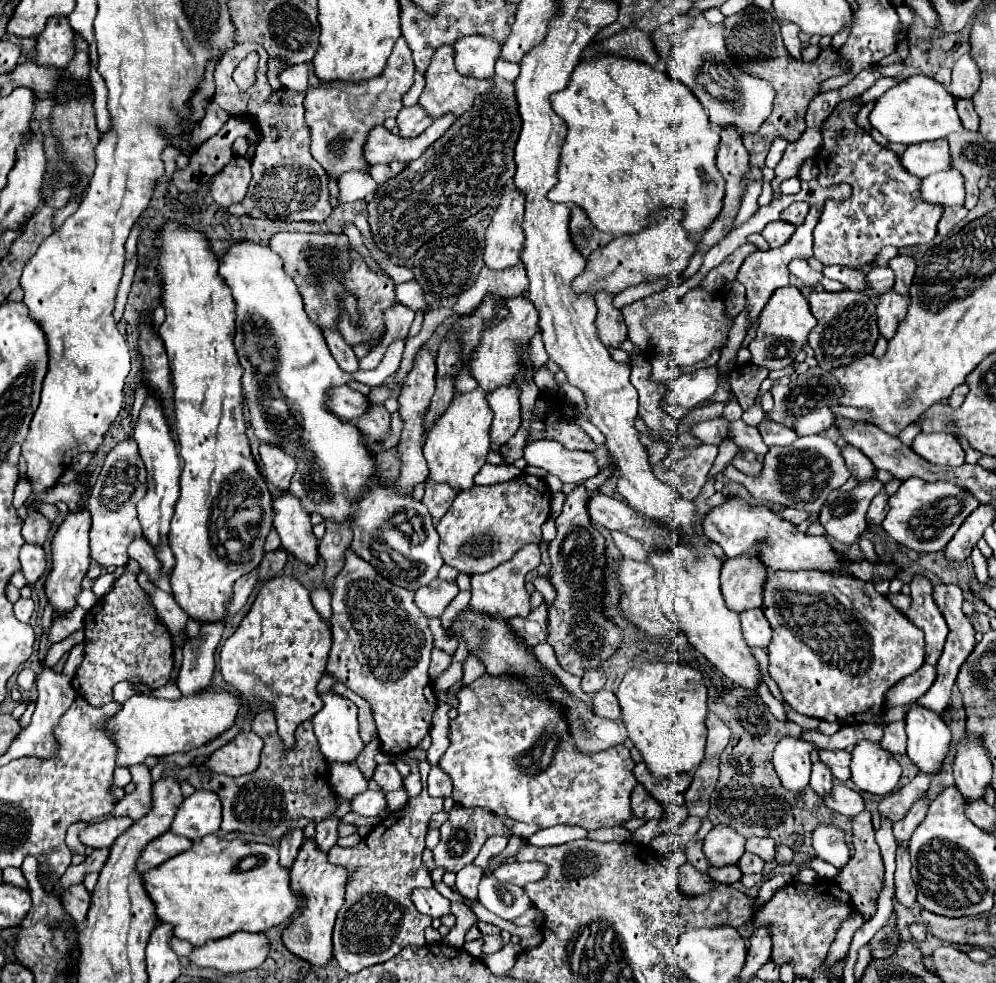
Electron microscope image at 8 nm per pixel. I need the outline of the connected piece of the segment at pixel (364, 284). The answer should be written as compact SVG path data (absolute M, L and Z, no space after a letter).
M351 246L351 256L353 256L353 266L351 266L351 270L345 274L345 286L347 286L347 290L349 290L351 294L355 294L357 300L359 300L361 328L355 328L355 326L347 320L347 316L343 316L343 318L339 320L339 332L341 332L341 336L347 340L347 344L355 346L355 344L361 344L361 342L379 338L381 332L385 330L383 310L395 302L395 292L393 292L395 282L393 282L391 278L387 278L387 276L381 276L381 274L371 272L371 270L367 268L367 264L363 262L363 258L353 250L353 246Z

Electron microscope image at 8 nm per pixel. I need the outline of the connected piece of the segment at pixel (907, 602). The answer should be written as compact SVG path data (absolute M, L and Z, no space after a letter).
M887 594L887 600L899 610L899 612L907 612L907 608L911 606L911 596L909 594Z

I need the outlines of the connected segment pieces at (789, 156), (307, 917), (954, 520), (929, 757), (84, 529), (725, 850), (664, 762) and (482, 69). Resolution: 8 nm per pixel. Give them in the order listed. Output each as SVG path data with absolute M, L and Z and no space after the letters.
M807 128L795 142L789 142L789 146L785 148L783 158L779 160L777 168L775 168L775 184L773 184L773 200L779 198L779 182L791 176L797 176L797 166L811 158L823 144L821 138L821 130L819 128Z
M315 838L305 840L299 850L299 856L291 866L291 888L301 892L307 898L307 904L305 910L283 930L283 944L293 954L315 966L325 966L327 960L331 958L331 948L333 948L331 932L333 932L335 916L343 906L345 882L347 882L347 870L339 868L337 864L331 864L327 860L327 852L323 852L315 844Z
M907 478L899 490L889 498L889 512L883 520L883 530L901 546L907 546L917 552L937 552L943 550L945 544L959 530L963 520L979 506L971 492L947 484L937 482L929 484L919 478Z
M909 704L905 712L907 756L921 772L937 772L949 752L951 732L943 718L931 708Z
M87 510L69 514L53 536L53 570L45 582L45 594L49 604L59 614L69 614L77 606L77 596L81 594L81 582L89 570L89 524L91 516Z
M717 824L713 830L705 836L703 852L709 858L709 862L719 868L725 864L737 864L737 860L745 852L745 836L733 830L727 824Z
M641 662L627 670L617 698L621 704L621 720L633 740L635 748L641 752L647 768L659 778L675 778L683 772L693 772L705 754L705 718L707 718L707 686L703 682L703 674L685 664L669 664L669 662Z
M465 36L453 44L455 66L463 76L471 78L491 78L495 74L493 66L501 54L501 46L487 36Z

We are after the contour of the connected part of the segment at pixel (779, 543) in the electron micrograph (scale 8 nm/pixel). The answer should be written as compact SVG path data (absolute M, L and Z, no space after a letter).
M729 498L725 504L713 508L705 522L703 522L703 530L705 530L705 536L711 540L711 542L717 542L725 556L733 558L733 556L739 556L743 552L747 552L755 542L763 542L761 546L761 560L767 568L771 570L847 570L851 572L855 578L859 580L865 580L865 582L871 582L873 578L887 578L887 580L893 580L895 578L895 572L897 572L897 564L869 564L867 560L865 562L855 562L855 564L845 564L841 562L841 558L833 552L831 544L827 542L825 536L809 536L809 534L803 534L797 530L795 524L779 518L773 510L769 510L767 506L749 506L741 500L735 500L735 498Z

